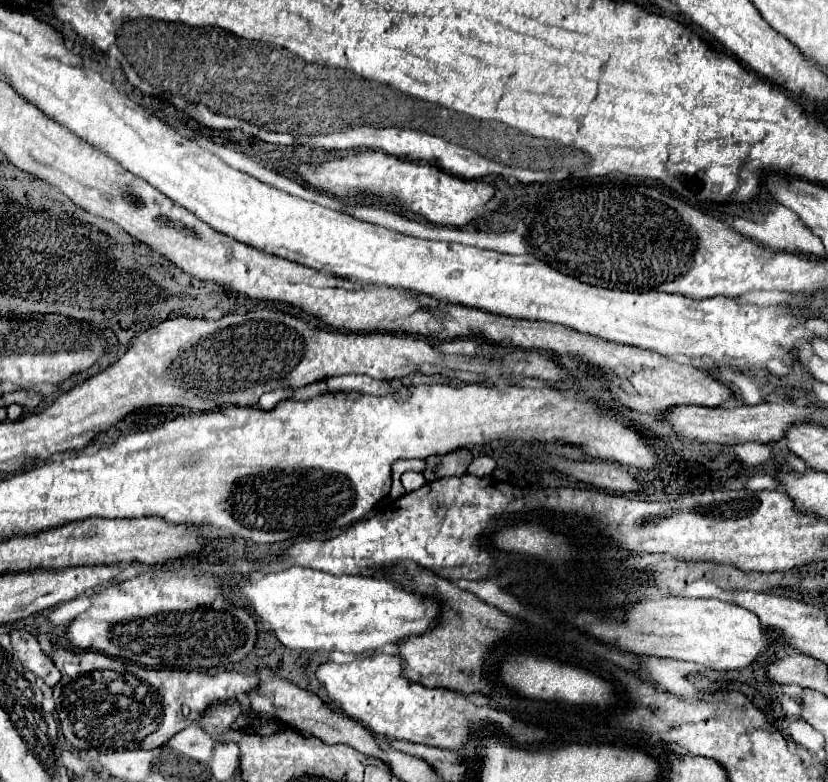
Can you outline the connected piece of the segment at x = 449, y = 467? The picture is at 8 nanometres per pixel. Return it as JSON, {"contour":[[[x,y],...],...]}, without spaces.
{"contour":[[[456,449],[446,455],[432,455],[426,459],[426,467],[424,467],[422,475],[428,483],[442,479],[446,475],[462,475],[462,473],[466,473],[466,471],[462,471],[462,459],[464,459],[464,469],[466,469],[472,461],[472,453],[468,449],[464,449],[464,451]]]}

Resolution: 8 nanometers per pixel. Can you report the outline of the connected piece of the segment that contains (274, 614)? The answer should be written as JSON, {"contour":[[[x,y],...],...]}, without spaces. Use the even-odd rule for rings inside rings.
{"contour":[[[290,567],[262,577],[244,577],[232,591],[248,599],[254,615],[270,623],[278,641],[290,649],[372,653],[382,645],[424,633],[436,619],[438,605],[412,591],[402,591],[394,583],[364,575],[330,575],[310,567]]]}

